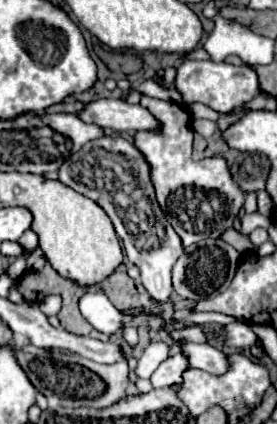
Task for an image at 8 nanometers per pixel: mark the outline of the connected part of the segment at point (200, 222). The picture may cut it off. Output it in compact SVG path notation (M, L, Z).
M146 95L140 99L140 105L146 107L160 123L156 131L136 131L134 145L144 155L144 159L148 159L150 179L156 191L156 199L168 223L180 235L184 247L196 243L198 239L222 237L226 229L234 227L236 217L244 207L244 195L246 195L244 191L240 191L240 187L236 187L236 181L228 171L226 159L208 157L194 161L190 157L194 129L190 125L192 115L186 105L174 101L160 101Z

